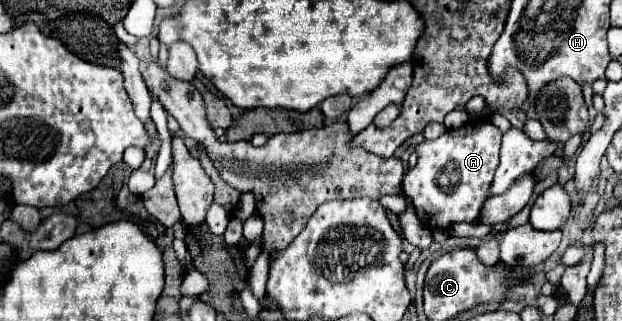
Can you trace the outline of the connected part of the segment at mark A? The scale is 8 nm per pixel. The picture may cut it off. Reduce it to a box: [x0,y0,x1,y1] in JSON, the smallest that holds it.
[402,119,502,229]

